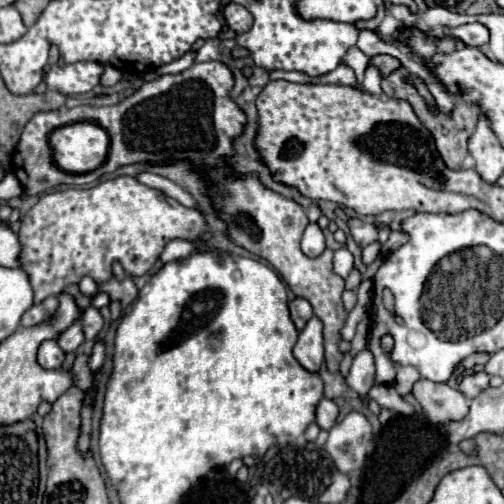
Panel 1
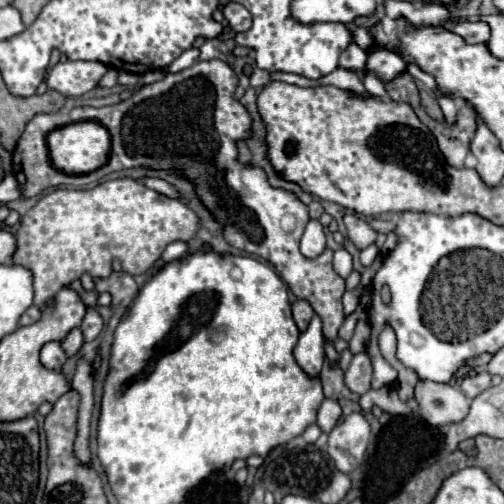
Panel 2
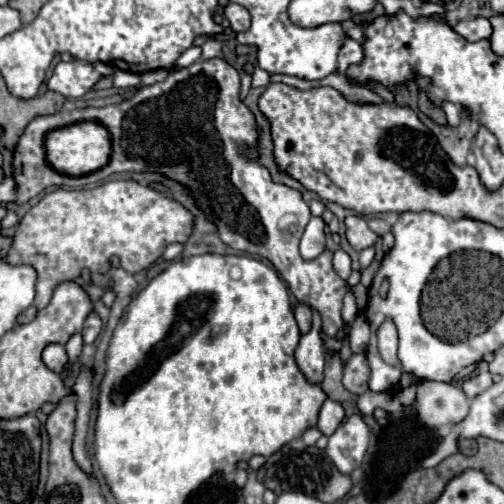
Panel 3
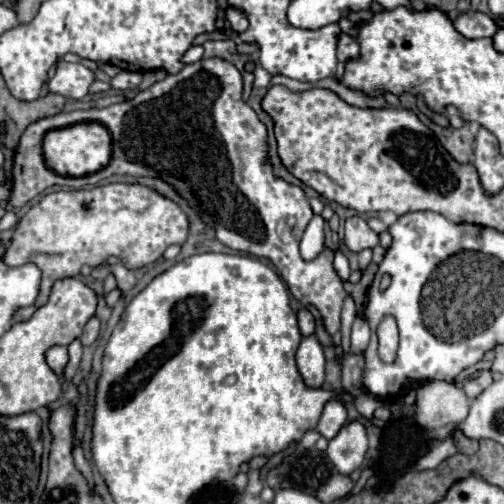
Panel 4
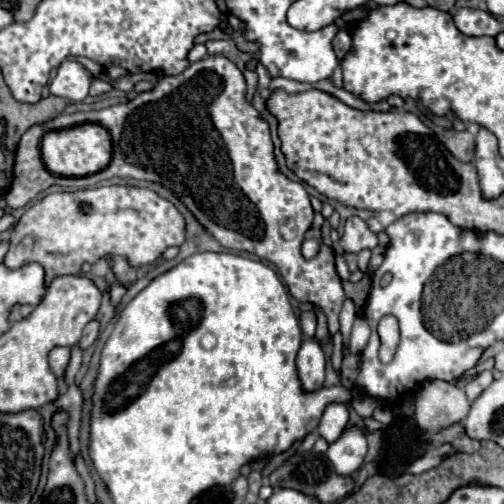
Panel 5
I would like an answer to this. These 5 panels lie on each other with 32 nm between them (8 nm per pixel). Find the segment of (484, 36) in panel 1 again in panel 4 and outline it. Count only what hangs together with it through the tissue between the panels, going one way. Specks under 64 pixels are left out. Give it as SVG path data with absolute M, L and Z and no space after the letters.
M460 12L454 20L454 26L466 38L494 36L498 30L496 20L488 14L482 14L482 12Z

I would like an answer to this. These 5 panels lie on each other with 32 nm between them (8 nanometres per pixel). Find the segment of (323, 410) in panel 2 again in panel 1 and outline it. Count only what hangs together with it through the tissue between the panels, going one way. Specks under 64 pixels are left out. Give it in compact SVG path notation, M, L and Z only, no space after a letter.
M322 398L318 408L316 408L316 424L322 428L322 430L330 430L332 424L336 422L338 418L338 406L334 400L328 400L328 398Z

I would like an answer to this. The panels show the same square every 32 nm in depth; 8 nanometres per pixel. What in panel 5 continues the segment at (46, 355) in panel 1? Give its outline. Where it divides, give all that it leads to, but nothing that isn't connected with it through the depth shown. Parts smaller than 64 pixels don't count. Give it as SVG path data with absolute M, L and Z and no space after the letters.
M58 346L58 348L54 348L50 352L50 370L54 372L56 378L62 378L64 376L68 362L70 362L70 348Z

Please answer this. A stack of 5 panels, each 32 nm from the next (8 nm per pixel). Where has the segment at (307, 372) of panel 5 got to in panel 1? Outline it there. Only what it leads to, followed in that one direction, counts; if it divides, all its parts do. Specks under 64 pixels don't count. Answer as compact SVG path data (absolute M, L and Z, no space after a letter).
M312 316L306 328L300 332L294 346L294 358L308 372L318 372L324 362L324 340L322 340L322 322Z

